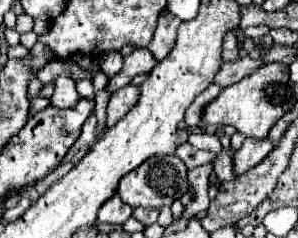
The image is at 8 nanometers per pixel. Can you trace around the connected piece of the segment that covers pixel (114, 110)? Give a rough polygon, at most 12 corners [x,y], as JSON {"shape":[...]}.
{"shape":[[127,85],[111,95],[107,127],[113,127],[139,101],[139,87]]}

